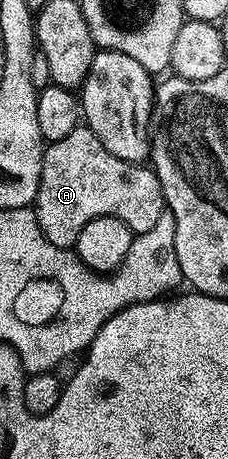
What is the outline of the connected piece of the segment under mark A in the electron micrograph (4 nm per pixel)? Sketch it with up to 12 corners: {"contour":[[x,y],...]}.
{"contour":[[79,125],[42,153],[36,221],[52,245],[116,215],[135,235],[167,210],[153,166]]}

